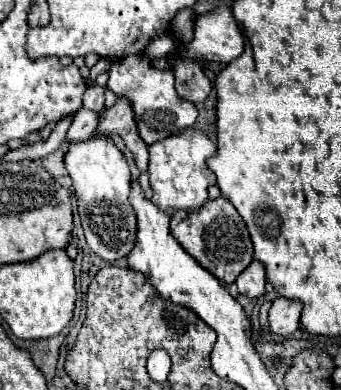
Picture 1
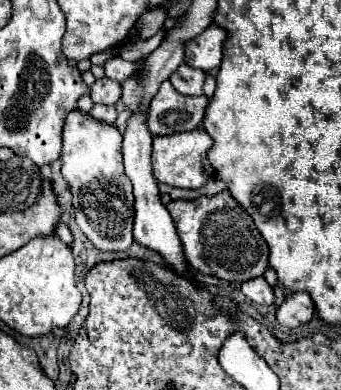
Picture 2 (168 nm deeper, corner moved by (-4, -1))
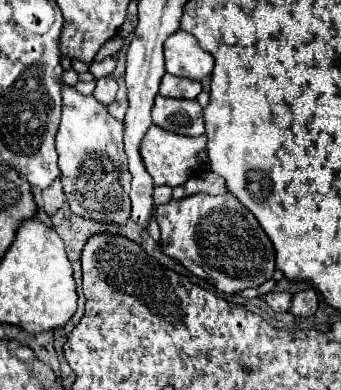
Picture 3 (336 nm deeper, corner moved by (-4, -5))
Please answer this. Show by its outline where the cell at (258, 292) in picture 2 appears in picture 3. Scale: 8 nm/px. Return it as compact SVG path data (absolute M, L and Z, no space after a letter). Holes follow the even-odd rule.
M267 293L267 295L261 295L259 299L263 299L273 311L287 311L291 305L289 293Z

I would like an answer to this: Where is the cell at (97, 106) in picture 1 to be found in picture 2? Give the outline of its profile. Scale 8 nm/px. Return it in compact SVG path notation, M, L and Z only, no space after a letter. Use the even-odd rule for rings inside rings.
M109 77L97 79L91 85L91 99L93 99L93 103L115 105L119 97L121 97L121 83L117 83L117 81L109 79Z

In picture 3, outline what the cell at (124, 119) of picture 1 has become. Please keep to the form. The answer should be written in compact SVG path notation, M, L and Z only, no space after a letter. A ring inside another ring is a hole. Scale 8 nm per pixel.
M203 173L203 175L195 175L191 177L185 185L175 187L172 190L172 197L180 200L195 193L209 193L209 195L223 195L225 189L225 181L215 175L215 173Z

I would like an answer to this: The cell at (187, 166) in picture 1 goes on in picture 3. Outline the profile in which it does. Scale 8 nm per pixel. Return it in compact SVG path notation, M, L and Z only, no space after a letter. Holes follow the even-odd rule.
M151 125L151 129L147 131L143 143L141 143L141 157L145 163L145 169L149 171L149 175L155 181L155 187L161 185L169 185L169 187L179 187L185 185L187 179L191 179L195 173L201 171L203 163L199 159L199 153L205 149L207 145L207 137L183 137L183 135L173 135L165 129L159 129L157 125Z

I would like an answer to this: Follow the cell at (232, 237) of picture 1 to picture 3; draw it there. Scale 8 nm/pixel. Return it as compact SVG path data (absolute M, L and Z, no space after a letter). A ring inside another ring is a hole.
M197 193L181 201L171 199L157 207L157 223L161 227L163 253L177 259L193 275L209 281L221 293L233 295L273 277L273 245L253 213L231 193L215 197Z

